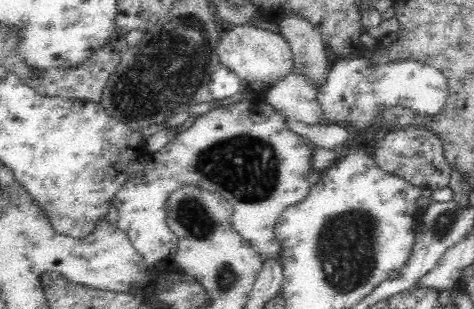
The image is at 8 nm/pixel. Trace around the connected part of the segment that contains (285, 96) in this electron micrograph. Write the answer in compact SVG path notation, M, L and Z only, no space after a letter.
M291 70L282 79L277 82L277 86L273 86L271 90L263 93L263 96L267 98L267 103L273 106L279 114L283 114L285 118L297 118L297 121L307 126L323 122L323 111L319 101L319 97L323 92L316 91L307 78L303 77L303 74L297 74L294 70Z

